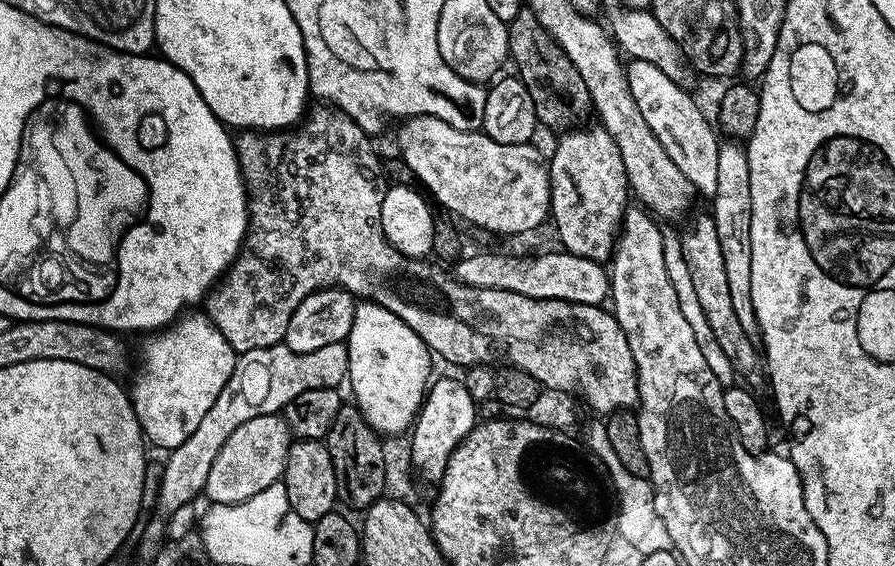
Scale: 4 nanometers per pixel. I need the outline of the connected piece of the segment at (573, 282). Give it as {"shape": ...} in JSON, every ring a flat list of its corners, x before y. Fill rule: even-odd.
{"shape":[[563,250,555,251,534,258,518,258,496,252,480,252,468,257,465,255,453,265,452,276,460,284,478,289,496,288,538,300,558,299,572,304,601,305,611,291,611,279,607,269,599,261,572,255]]}

